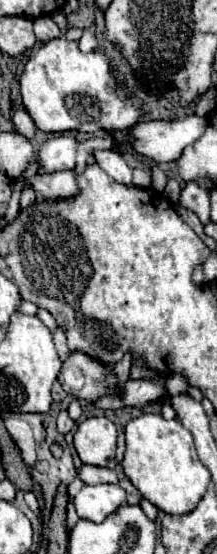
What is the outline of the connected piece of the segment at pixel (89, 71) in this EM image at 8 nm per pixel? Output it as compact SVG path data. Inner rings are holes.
M53 38L43 44L27 60L19 84L25 110L43 132L122 131L143 118L141 102L125 94L115 80L109 56L103 50L81 52L75 40Z

